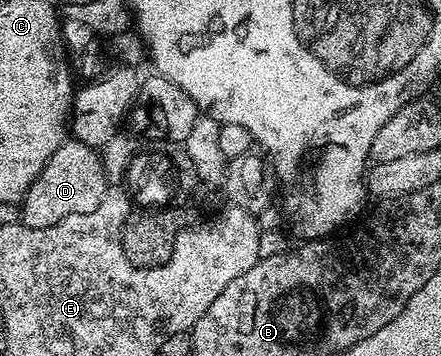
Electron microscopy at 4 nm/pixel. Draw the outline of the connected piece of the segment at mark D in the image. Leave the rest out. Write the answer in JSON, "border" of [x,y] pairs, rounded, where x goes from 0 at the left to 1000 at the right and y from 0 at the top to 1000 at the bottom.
{"border":[[[168,388],[145,390],[120,444],[93,478],[93,489],[66,522],[48,565],[48,626],[68,640],[100,640],[138,624],[166,601],[202,601],[220,590],[245,534],[234,486],[234,441],[222,424],[193,410]]]}

